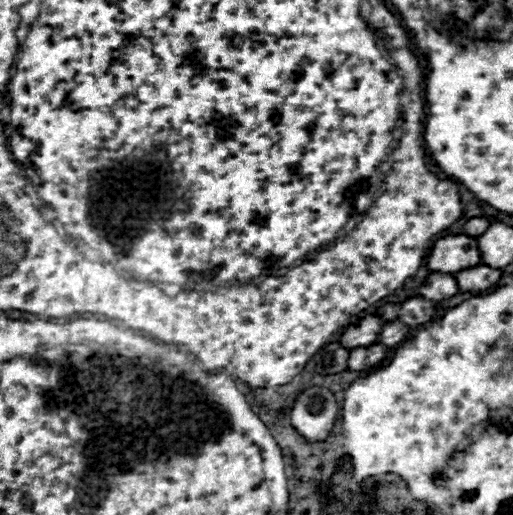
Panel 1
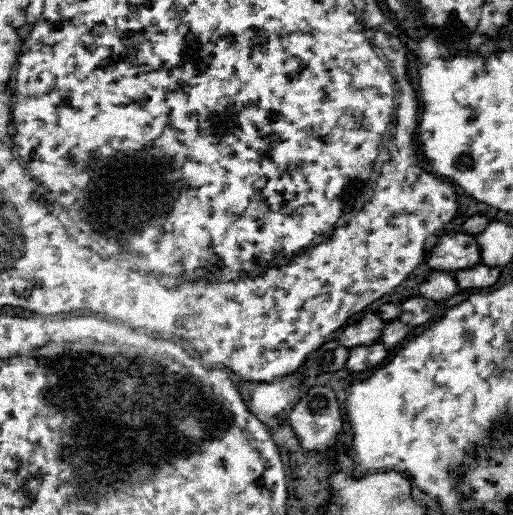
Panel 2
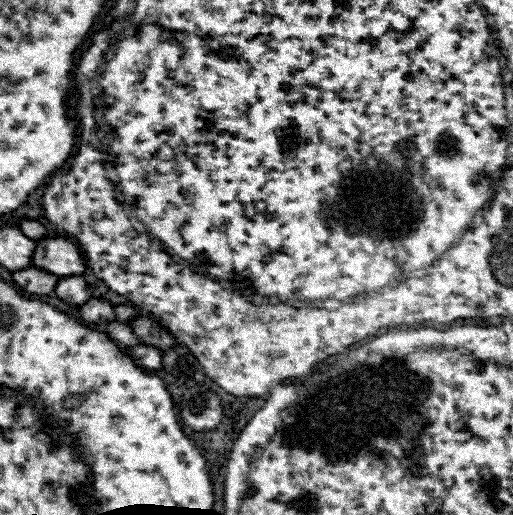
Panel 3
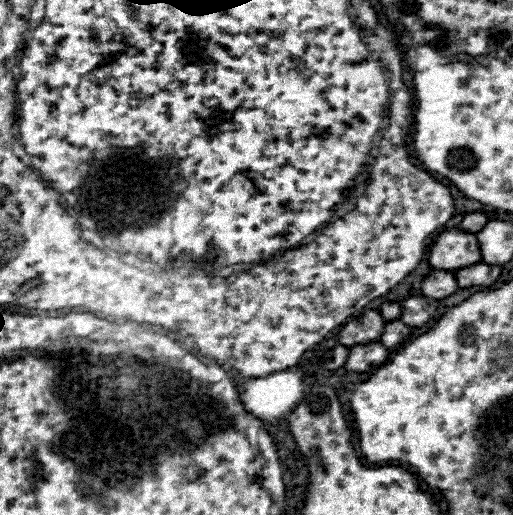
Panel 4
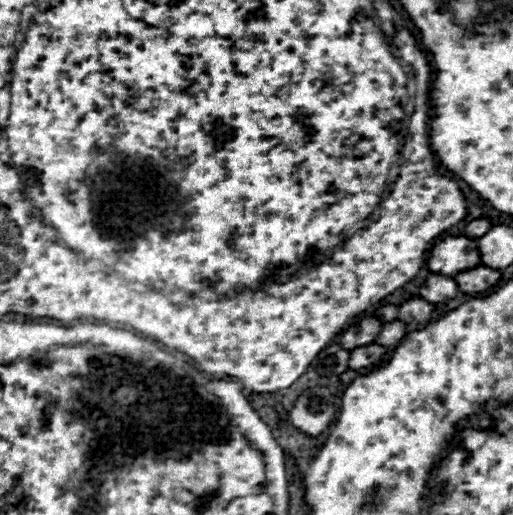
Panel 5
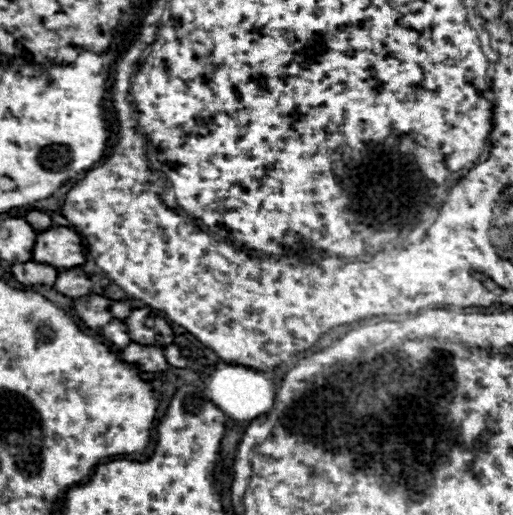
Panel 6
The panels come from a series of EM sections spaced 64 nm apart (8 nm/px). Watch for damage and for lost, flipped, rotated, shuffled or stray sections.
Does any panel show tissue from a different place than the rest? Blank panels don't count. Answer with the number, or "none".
none

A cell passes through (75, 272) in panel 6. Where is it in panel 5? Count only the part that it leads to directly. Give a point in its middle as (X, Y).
(439, 288)

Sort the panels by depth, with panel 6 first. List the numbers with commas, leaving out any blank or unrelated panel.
6, 4, 2, 1, 5, 3

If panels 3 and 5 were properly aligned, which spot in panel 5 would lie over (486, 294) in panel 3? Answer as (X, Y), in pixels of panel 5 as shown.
(26, 294)

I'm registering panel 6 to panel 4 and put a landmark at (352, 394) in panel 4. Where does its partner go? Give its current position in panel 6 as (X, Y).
(160, 394)

